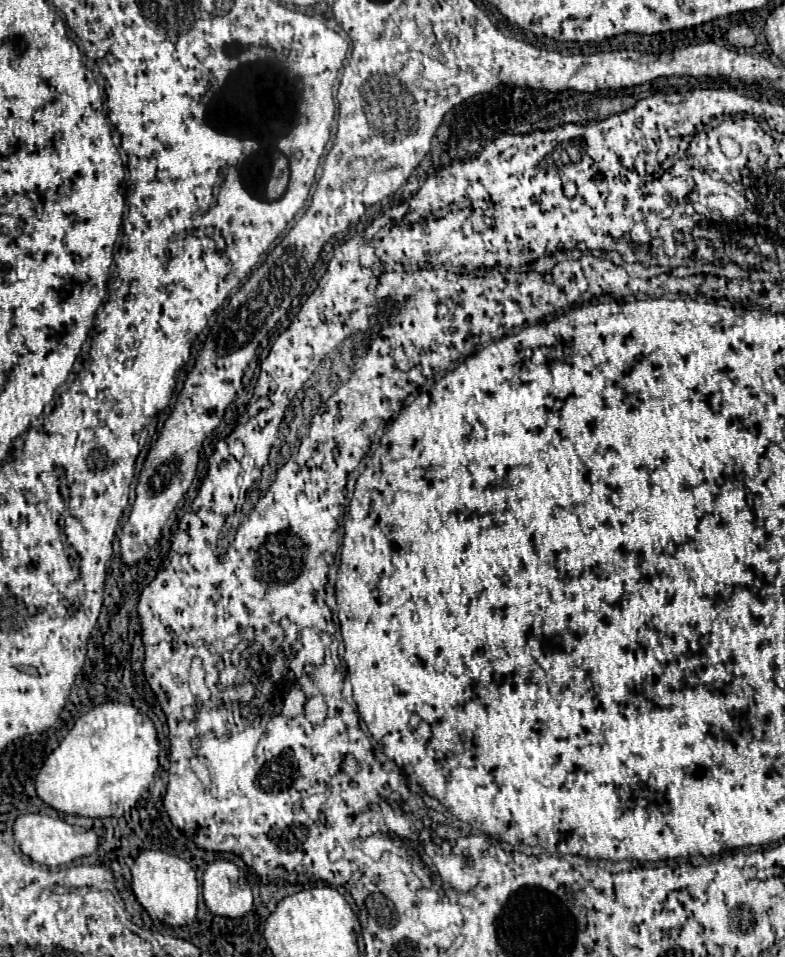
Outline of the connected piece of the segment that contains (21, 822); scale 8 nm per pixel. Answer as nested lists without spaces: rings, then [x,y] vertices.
[[[24,814],[14,820],[14,840],[20,846],[22,854],[26,854],[32,862],[46,864],[46,866],[62,866],[70,864],[74,858],[88,856],[98,848],[98,836],[92,830],[84,830],[72,826],[64,820],[56,820],[42,814]]]

